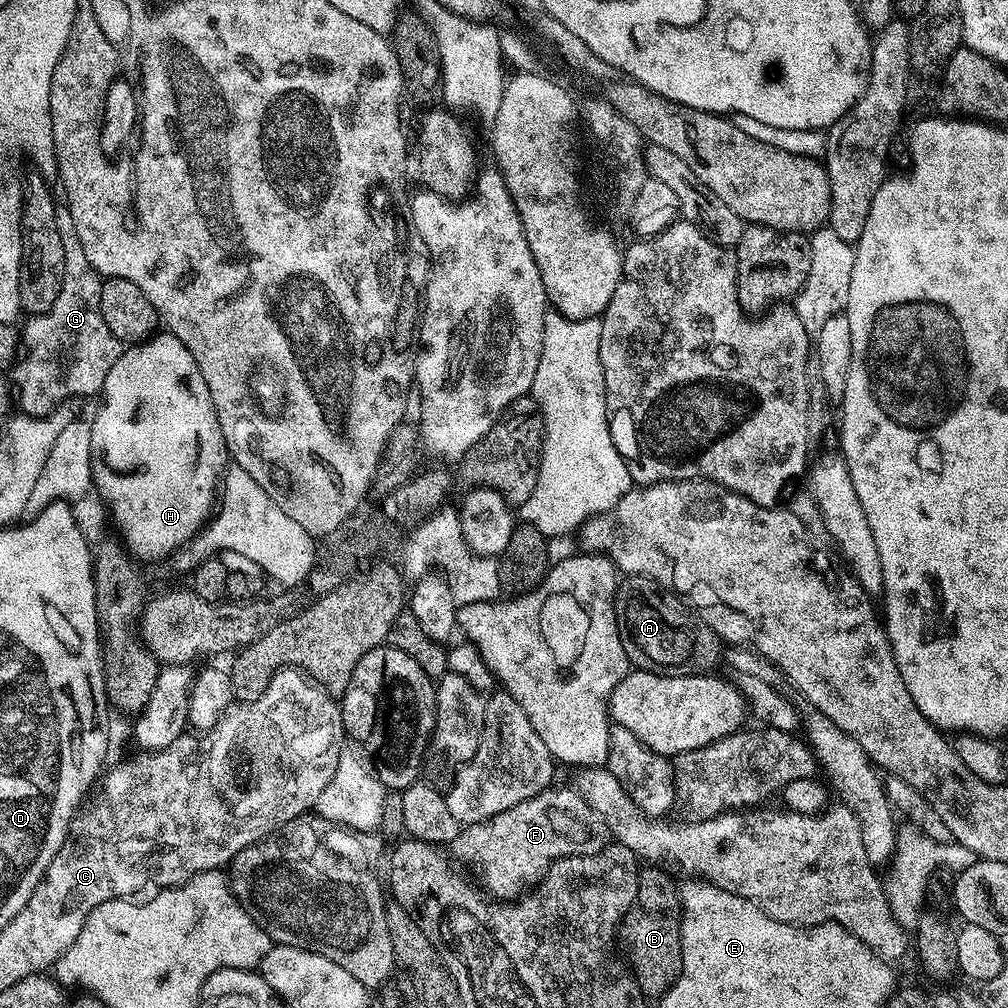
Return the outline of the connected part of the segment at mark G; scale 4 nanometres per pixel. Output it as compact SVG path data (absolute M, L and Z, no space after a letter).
M66 206L56 209L58 234L62 238L64 251L64 281L58 290L58 298L54 298L54 306L37 316L29 315L22 328L22 354L15 357L11 365L10 384L14 389L14 400L20 403L19 411L29 418L44 418L53 411L55 404L63 400L72 400L75 396L92 396L101 391L106 382L106 374L118 362L122 345L114 334L110 334L110 326L106 326L106 318L102 318L100 303L102 302L102 277L90 264L86 253L82 250L78 234L74 230L74 218Z

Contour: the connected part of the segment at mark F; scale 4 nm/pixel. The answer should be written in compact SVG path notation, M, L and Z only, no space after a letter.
M549 786L534 794L534 798L526 798L526 802L510 806L510 810L502 810L502 814L494 818L461 827L458 838L452 841L451 855L469 860L480 871L483 887L495 899L508 902L519 897L529 885L543 877L554 860L585 855L584 799L575 787L556 787Z

